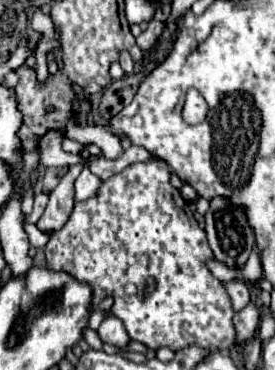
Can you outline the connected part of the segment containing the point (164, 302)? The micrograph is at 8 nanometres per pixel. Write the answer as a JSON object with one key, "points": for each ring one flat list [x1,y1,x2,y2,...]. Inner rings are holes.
{"points":[[150,158,146,162,130,164,122,172,102,180,98,192,84,202,76,202,68,222,50,234,44,254,50,270,66,272,92,288,90,312,96,312,102,300,110,296,114,300,110,306,110,316,122,320,132,340,142,342,152,350,160,346,182,350,194,344,230,354,234,330,226,282,214,278,208,270,206,262,214,260,214,252,210,250,206,232,198,226,190,204,170,184,170,168,166,162],[128,284,134,286,132,294,126,294]]}

